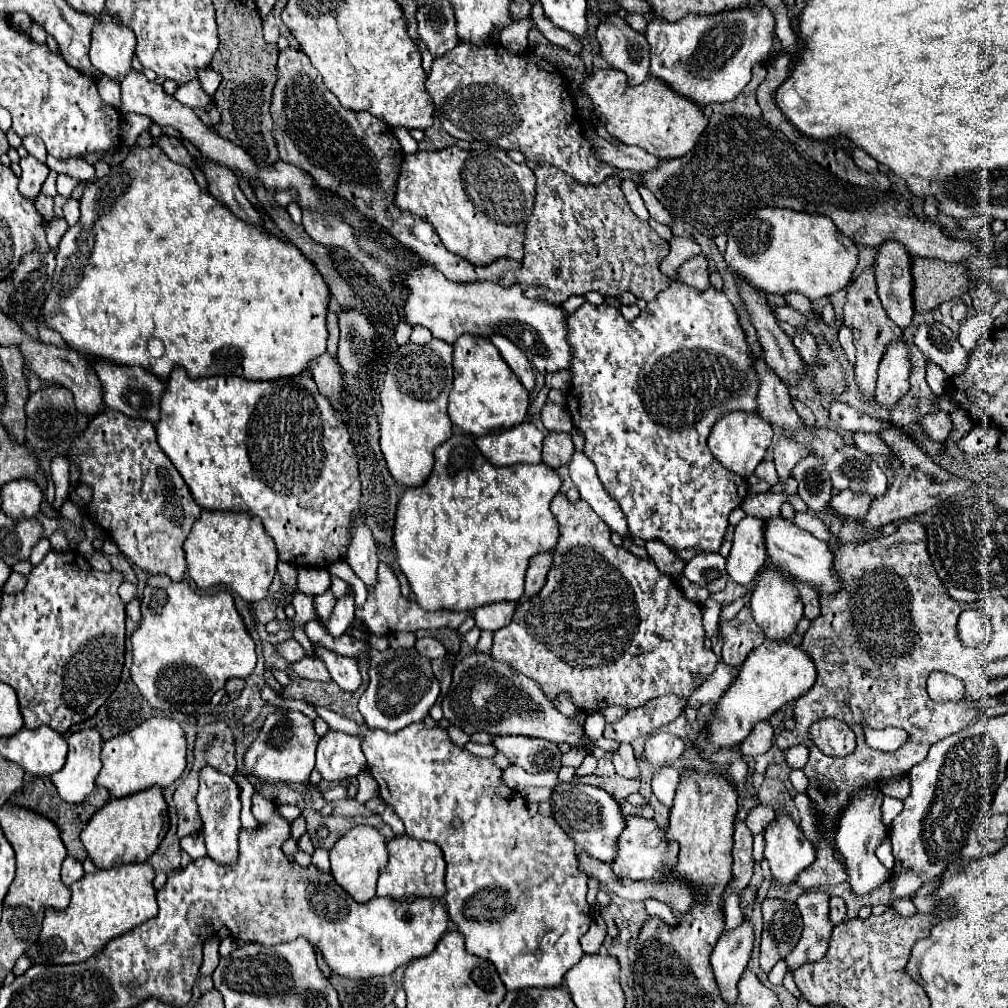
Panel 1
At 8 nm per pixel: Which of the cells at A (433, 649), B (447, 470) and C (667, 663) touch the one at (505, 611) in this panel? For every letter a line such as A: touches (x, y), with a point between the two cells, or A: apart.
A: apart
B: touches (495, 602)
C: touches (510, 621)

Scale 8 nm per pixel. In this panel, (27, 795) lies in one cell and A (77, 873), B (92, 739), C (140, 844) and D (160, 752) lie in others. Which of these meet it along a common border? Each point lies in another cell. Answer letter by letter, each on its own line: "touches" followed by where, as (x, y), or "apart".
A: touches (75, 858)
B: touches (64, 800)
C: touches (87, 824)
D: touches (105, 790)

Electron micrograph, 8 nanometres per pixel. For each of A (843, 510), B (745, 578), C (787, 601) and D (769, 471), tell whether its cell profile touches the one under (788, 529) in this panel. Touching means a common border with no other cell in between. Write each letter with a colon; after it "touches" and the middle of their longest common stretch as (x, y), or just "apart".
A: apart
B: touches (763, 542)
C: touches (777, 568)
D: apart

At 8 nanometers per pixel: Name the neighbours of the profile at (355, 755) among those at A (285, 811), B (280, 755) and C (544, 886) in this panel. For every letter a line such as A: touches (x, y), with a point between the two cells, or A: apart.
A: apart
B: touches (315, 752)
C: touches (360, 743)

